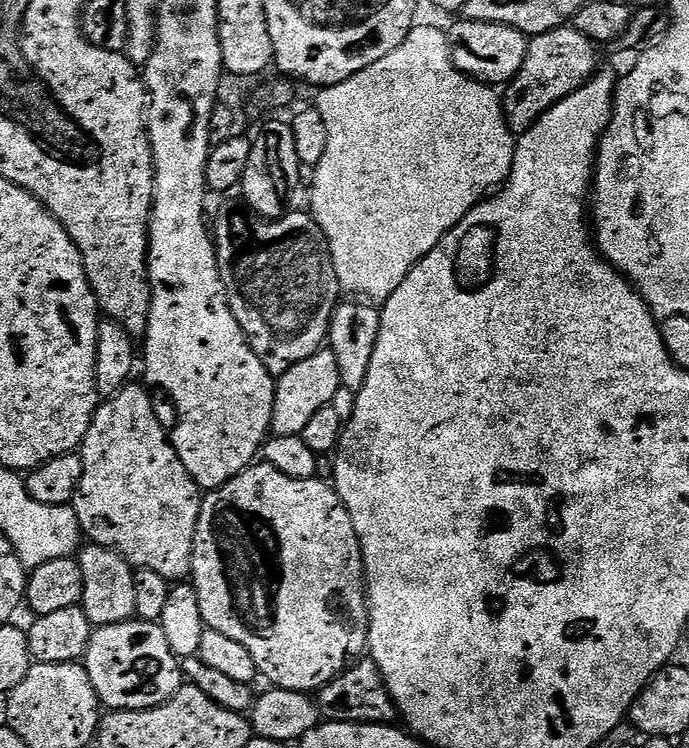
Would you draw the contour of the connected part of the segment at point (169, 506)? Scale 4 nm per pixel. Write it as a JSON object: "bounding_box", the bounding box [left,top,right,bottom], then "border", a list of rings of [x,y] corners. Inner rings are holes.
{"bounding_box":[74,383,202,582],"border":[[[136,383],[125,384],[96,410],[82,445],[84,473],[74,501],[76,517],[81,533],[87,539],[89,536],[93,545],[118,553],[133,569],[152,570],[154,574],[162,574],[162,578],[169,582],[177,582],[192,574],[192,551],[202,511],[202,490],[194,478],[190,478],[186,466],[182,466],[182,458],[178,458],[174,450],[169,429],[164,429],[152,405],[153,393],[143,383]]]}

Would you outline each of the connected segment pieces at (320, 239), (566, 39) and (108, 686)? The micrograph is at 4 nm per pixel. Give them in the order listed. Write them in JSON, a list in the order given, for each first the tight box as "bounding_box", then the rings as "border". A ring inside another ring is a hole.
[{"bounding_box":[214,211,342,374],"border":[[[289,211],[279,218],[268,219],[244,212],[237,216],[232,212],[224,212],[217,218],[216,224],[214,220],[216,257],[224,279],[224,289],[228,292],[228,305],[238,326],[242,326],[248,345],[254,354],[258,354],[269,372],[279,374],[290,370],[308,356],[319,345],[316,343],[320,336],[327,337],[331,333],[332,316],[342,303],[342,289],[332,261],[332,252],[328,249],[326,234],[307,211]],[[232,227],[248,228],[248,233],[240,244],[240,253],[228,257],[228,243],[232,240],[228,231]]]},{"bounding_box":[502,26,597,133],"border":[[[575,26],[555,28],[531,37],[522,70],[508,81],[502,92],[504,117],[512,133],[529,132],[554,105],[592,80],[597,71],[595,51],[597,49],[592,41],[585,38]]]},{"bounding_box":[82,618,182,712],"border":[[[135,618],[122,624],[111,624],[105,628],[97,627],[88,643],[88,652],[82,661],[90,674],[90,682],[94,686],[96,696],[105,709],[117,712],[137,712],[159,708],[161,704],[172,699],[182,686],[182,664],[170,650],[170,642],[166,642],[166,634],[159,623]]]}]

